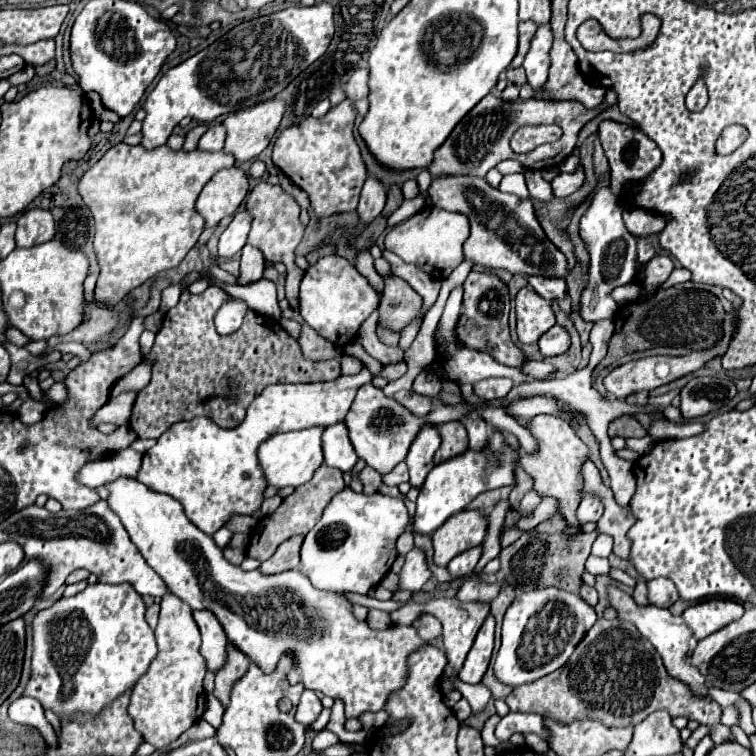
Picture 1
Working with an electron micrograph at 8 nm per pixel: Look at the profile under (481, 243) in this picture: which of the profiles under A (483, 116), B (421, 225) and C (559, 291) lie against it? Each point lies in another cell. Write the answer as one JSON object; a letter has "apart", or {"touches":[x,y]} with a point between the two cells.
{"A":{"touches":[459,175]},"B":{"touches":[457,212]},"C":{"touches":[546,276]}}

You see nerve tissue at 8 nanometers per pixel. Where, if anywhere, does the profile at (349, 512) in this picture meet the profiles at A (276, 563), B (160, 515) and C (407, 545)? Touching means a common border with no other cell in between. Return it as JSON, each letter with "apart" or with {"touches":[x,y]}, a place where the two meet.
{"A":{"touches":[299,552]},"B":{"touches":[315,586]},"C":{"touches":[399,535]}}

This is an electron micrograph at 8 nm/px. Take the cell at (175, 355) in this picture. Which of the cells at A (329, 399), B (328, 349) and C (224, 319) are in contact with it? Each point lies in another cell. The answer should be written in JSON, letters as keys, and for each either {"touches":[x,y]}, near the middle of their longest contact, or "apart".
{"A":{"touches":[247,407]},"B":{"touches":[313,360]},"C":{"touches":[234,330]}}

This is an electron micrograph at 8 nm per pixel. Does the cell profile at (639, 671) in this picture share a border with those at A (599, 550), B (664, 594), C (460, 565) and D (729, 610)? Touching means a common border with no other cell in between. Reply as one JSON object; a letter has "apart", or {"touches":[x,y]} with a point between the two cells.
{"A":"apart","B":"apart","C":"apart","D":"apart"}

